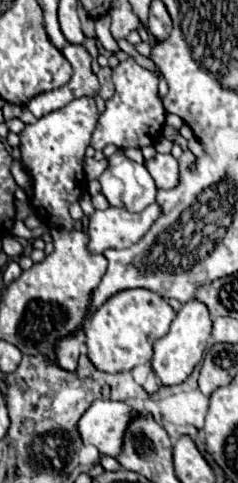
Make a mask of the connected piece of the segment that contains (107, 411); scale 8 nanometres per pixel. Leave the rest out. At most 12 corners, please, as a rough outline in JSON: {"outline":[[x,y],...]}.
{"outline":[[95,400],[79,418],[83,444],[117,456],[133,418],[125,402]]}

